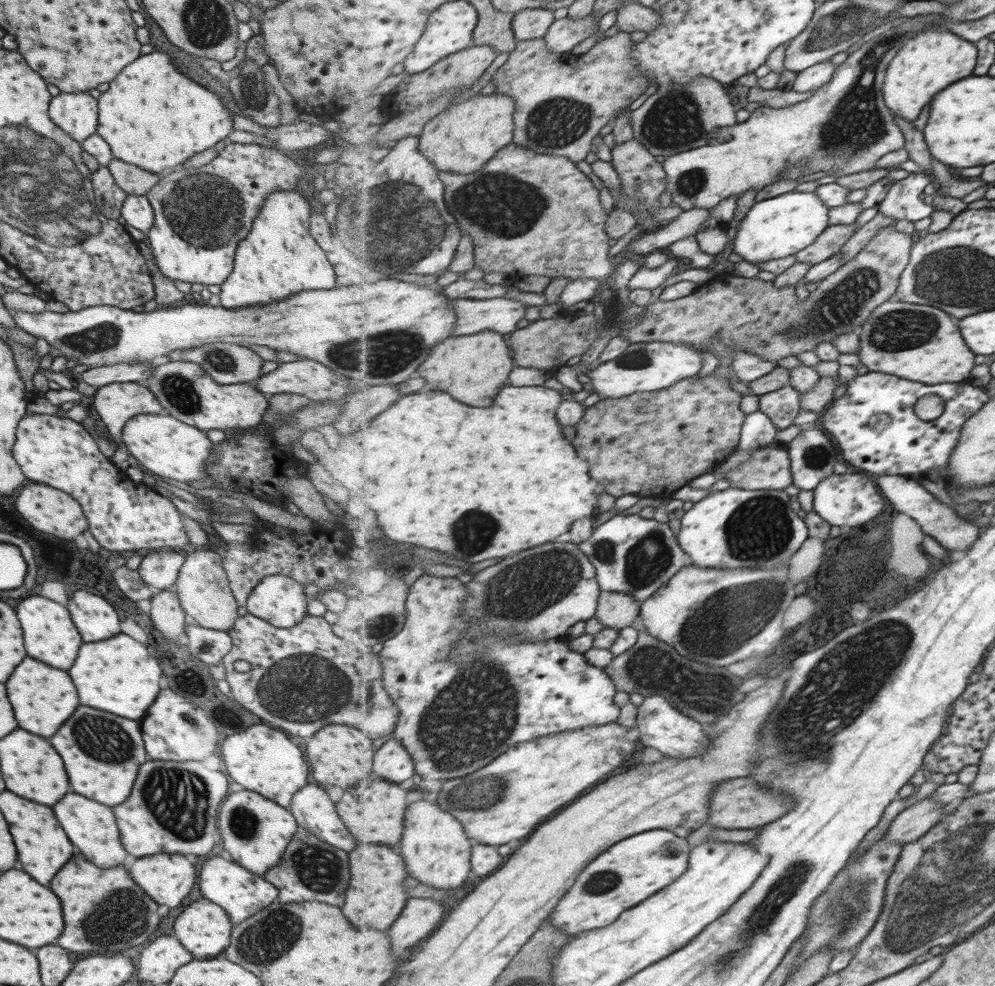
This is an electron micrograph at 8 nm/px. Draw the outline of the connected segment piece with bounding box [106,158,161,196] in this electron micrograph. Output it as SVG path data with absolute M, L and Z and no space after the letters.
M115 158L111 159L106 167L109 169L115 184L121 187L127 195L145 195L161 177L161 174L143 170L138 166L121 162Z

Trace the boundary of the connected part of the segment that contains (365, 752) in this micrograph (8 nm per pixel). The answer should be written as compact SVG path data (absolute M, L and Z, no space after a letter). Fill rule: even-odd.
M329 724L329 726L323 726L313 736L319 736L319 740L323 740L323 748L309 750L307 746L305 760L309 762L311 776L315 778L317 784L333 784L333 786L345 788L357 782L357 778L371 778L375 748L373 748L373 738L369 731L362 734L356 728L347 725Z

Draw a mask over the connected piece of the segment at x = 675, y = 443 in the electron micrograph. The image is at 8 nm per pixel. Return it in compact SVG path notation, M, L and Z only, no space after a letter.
M721 370L707 377L684 378L658 392L603 399L592 405L583 418L583 428L577 434L579 454L585 454L591 464L591 474L611 490L607 492L611 496L672 496L693 479L716 469L739 449L742 427L747 419L746 411L740 407L743 398L741 392L731 388L731 380Z

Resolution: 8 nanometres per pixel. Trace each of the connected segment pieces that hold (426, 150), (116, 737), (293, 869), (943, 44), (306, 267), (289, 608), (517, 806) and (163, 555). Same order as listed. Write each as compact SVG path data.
M501 93L477 94L441 111L424 125L420 150L439 171L473 174L481 170L504 146L514 142L516 100Z
M79 706L71 714L71 718L61 724L53 738L49 738L49 742L65 764L69 788L75 794L81 794L105 806L118 805L129 796L137 768L145 762L139 722L87 706Z
M301 830L291 837L281 860L274 864L273 868L266 870L262 877L278 891L277 902L297 904L297 902L317 900L317 902L325 902L331 906L341 906L343 892L345 892L347 880L349 880L347 854L343 850L337 850L337 848L309 836L305 830Z
M927 29L912 34L887 70L883 92L887 106L899 118L915 122L937 92L973 74L979 63L978 46L957 34Z
M295 189L276 190L269 193L263 204L252 220L251 228L243 240L238 242L234 252L232 271L220 284L218 294L220 305L224 309L236 309L269 304L301 290L329 290L339 282L343 276L342 268L347 257L332 257L313 240L309 234L309 204L307 200Z
M267 575L250 590L244 607L246 612L268 622L271 626L291 628L305 615L307 596L303 593L303 586L285 575Z
M617 720L609 724L586 726L566 733L551 734L545 738L539 737L534 741L520 742L519 746L507 750L507 754L501 754L501 758L495 758L495 762L491 762L487 768L473 772L471 778L466 779L464 776L445 781L441 785L441 791L449 791L446 800L451 802L450 811L467 826L465 830L467 834L471 834L473 840L477 838L479 842L489 842L491 846L509 844L513 840L531 836L539 824L547 822L559 810L567 808L589 788L597 786L599 782L605 782L605 778L615 776L615 770L637 748L637 741L629 740L627 734L629 729Z
M174 551L151 552L140 560L136 571L154 591L170 590L183 561L184 557Z

